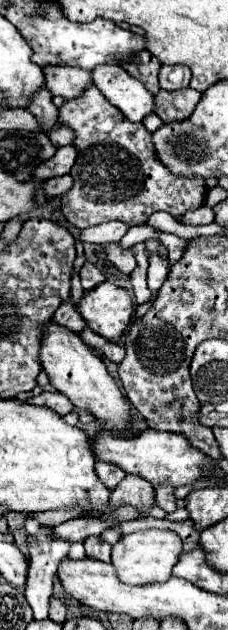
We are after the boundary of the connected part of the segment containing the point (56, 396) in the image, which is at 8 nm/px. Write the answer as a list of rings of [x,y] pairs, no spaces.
[[[41,392],[39,396],[29,398],[29,404],[47,404],[47,408],[55,410],[59,416],[67,416],[73,412],[73,404],[59,392]]]

